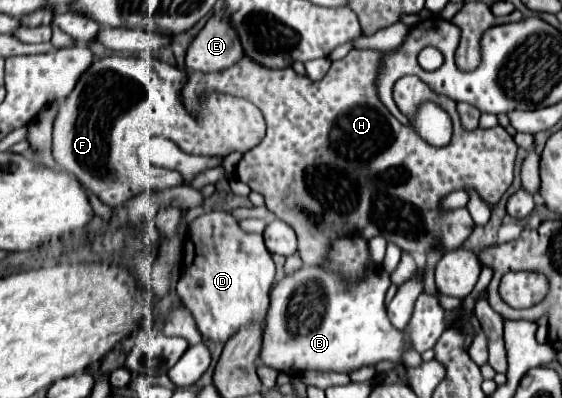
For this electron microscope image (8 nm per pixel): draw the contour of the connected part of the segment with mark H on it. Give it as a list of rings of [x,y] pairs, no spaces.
[[[352,49],[344,59],[332,61],[330,71],[320,81],[312,81],[294,73],[292,67],[272,71],[248,55],[242,55],[240,61],[222,71],[192,71],[186,87],[182,89],[186,111],[194,115],[200,111],[202,99],[208,93],[242,97],[252,101],[262,111],[266,135],[256,147],[242,155],[236,167],[236,177],[250,185],[252,191],[262,193],[266,207],[296,231],[298,253],[306,265],[320,265],[328,245],[334,239],[354,235],[364,235],[366,239],[384,235],[388,241],[394,241],[408,253],[426,253],[434,245],[444,245],[448,251],[456,249],[472,233],[474,221],[468,209],[442,211],[438,207],[440,199],[452,191],[472,187],[484,197],[486,203],[496,203],[512,183],[518,147],[504,127],[496,125],[492,129],[464,131],[456,113],[456,103],[452,99],[434,95],[434,103],[450,115],[454,131],[448,145],[432,147],[410,125],[402,125],[394,115],[390,115],[390,111],[378,101],[374,87],[380,57],[380,51]]]

